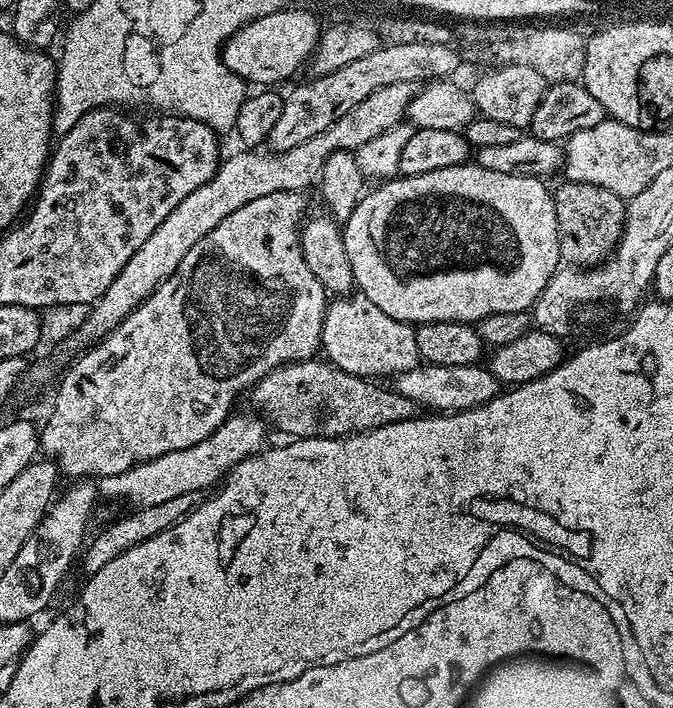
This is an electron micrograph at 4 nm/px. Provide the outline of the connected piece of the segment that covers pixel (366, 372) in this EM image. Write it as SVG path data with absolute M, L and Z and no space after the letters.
M359 294L336 298L329 303L322 322L322 352L331 363L350 374L384 378L380 376L386 375L392 364L392 332L405 331L405 328L404 321L382 314L382 310L378 310L370 298Z

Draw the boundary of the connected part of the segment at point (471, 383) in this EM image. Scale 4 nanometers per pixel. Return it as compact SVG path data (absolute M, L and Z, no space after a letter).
M419 363L414 368L405 368L395 373L394 387L402 398L410 398L424 410L436 414L465 412L474 406L486 403L499 396L502 385L487 366L467 364L466 366L438 366L437 364Z

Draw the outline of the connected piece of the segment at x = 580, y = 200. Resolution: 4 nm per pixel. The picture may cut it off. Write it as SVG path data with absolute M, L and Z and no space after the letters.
M565 179L554 188L552 201L558 218L560 258L565 265L587 270L608 258L624 229L626 200L602 186Z

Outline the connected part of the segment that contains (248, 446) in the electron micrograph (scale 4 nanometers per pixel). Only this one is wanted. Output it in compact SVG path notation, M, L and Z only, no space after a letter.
M233 414L222 426L218 426L218 430L214 430L214 434L210 434L210 438L202 438L202 442L194 446L186 446L184 450L162 454L122 474L107 477L105 484L108 485L102 488L103 495L105 492L116 500L128 499L132 503L129 505L145 508L154 506L154 502L167 502L170 498L178 498L178 494L203 493L204 488L211 489L219 485L234 465L253 455L261 447L260 439L264 436L266 424L259 415L251 415Z

